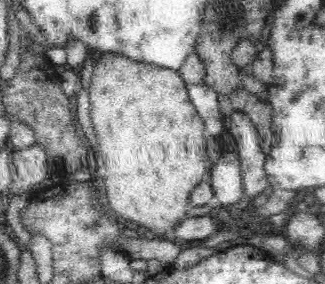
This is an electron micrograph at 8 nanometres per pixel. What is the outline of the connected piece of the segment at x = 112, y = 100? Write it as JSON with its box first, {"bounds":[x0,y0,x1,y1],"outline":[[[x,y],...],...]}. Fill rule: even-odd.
{"bounds":[89,55,208,239],"outline":[[[102,55],[93,69],[89,92],[89,115],[105,168],[101,183],[105,183],[108,205],[123,223],[136,221],[160,233],[162,239],[162,233],[168,233],[164,227],[180,225],[178,219],[188,210],[190,194],[204,179],[208,161],[204,122],[190,102],[184,79],[168,68],[144,65],[122,55]]]}

